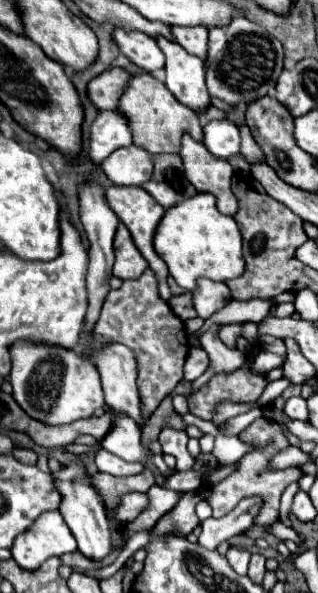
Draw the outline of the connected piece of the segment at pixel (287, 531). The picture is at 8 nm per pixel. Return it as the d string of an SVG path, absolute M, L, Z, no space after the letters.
M276 522L272 528L270 528L280 540L292 540L292 542L296 542L296 544L300 544L302 540L300 540L300 536L292 530L292 528L288 528L286 524L282 524L282 522Z

